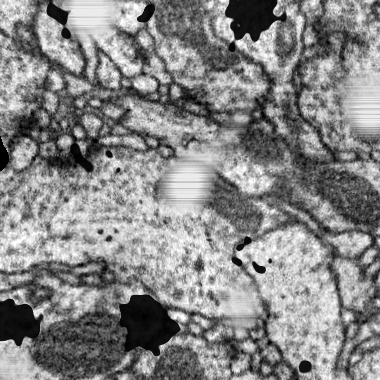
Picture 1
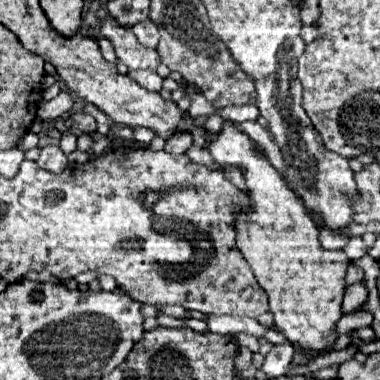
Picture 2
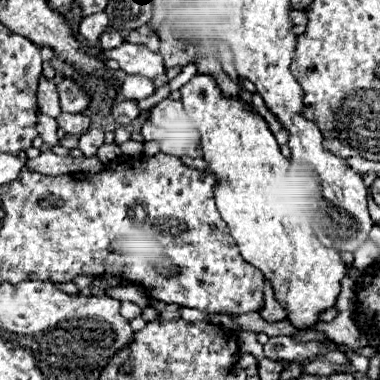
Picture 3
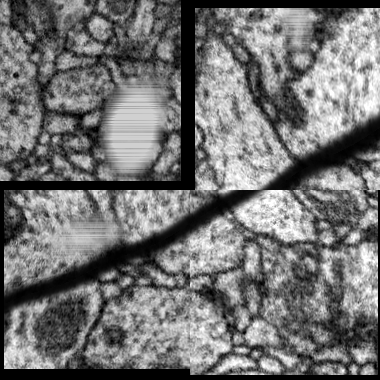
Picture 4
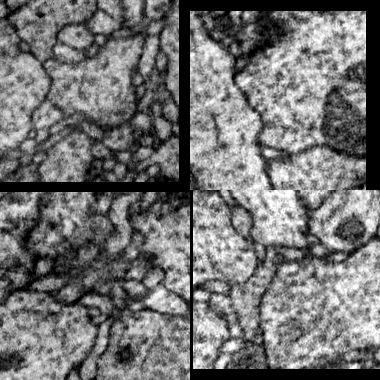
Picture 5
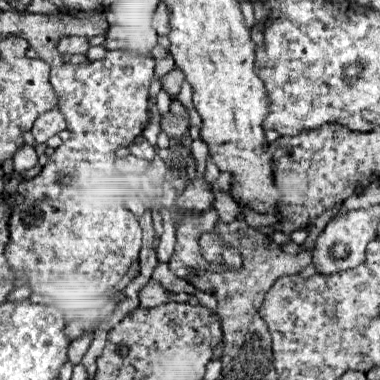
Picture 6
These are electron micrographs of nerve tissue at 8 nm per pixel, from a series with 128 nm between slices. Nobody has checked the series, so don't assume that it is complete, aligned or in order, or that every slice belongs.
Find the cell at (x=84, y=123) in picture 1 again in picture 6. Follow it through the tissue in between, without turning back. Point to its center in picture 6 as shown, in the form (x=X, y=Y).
(x=51, y=124)

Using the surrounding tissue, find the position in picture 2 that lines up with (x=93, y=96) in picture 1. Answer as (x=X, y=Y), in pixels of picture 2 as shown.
(x=94, y=93)

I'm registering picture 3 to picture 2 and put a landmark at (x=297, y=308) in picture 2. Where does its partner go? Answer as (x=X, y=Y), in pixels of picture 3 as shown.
(x=297, y=308)

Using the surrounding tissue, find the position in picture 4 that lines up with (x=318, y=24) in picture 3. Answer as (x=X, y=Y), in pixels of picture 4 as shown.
(x=342, y=48)

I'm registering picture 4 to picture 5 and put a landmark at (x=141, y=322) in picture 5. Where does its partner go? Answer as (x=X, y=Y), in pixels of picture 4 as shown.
(x=131, y=293)

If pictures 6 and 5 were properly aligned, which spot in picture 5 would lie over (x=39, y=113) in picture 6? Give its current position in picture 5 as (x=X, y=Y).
(x=28, y=104)

